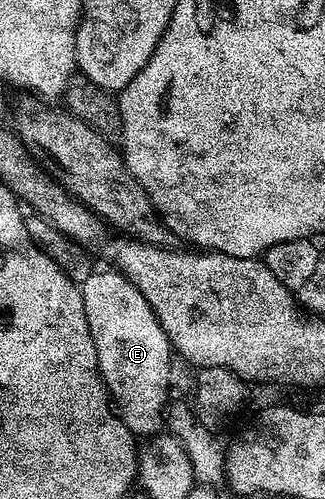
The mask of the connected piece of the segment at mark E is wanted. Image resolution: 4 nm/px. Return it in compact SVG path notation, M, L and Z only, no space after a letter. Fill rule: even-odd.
M96 269L80 288L89 334L96 346L98 370L118 416L137 438L161 434L174 360L167 333L139 289L116 269Z

